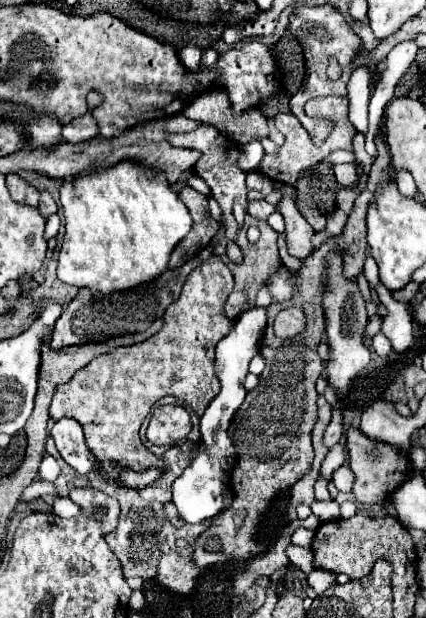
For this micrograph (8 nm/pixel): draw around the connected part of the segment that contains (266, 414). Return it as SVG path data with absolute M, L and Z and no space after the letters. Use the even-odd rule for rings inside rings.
M378 136L378 156L374 158L372 170L368 174L366 190L356 198L354 210L348 214L348 222L340 236L328 238L322 242L322 246L304 260L300 272L302 272L302 288L300 294L294 296L294 300L288 300L286 304L272 304L268 312L268 326L264 332L264 342L260 348L260 354L266 360L266 368L260 374L258 386L248 392L244 404L236 410L234 420L228 428L228 436L232 438L236 446L236 464L230 474L230 488L234 492L234 504L232 508L236 512L220 512L212 518L212 524L196 538L194 552L190 560L196 566L210 566L216 562L224 562L230 556L234 558L248 558L264 548L256 544L256 524L260 520L260 514L268 508L268 502L278 492L288 492L292 484L296 484L306 472L312 468L314 450L312 450L312 428L316 424L316 380L324 370L324 362L318 356L318 344L322 342L326 318L324 318L324 282L322 274L326 272L326 256L328 252L342 252L342 272L346 278L356 278L362 272L364 260L366 260L366 206L372 202L378 186L382 182L392 180L390 178L390 160L388 150L384 146L382 136ZM286 306L300 306L306 312L306 328L300 336L292 340L280 340L272 332L272 320L278 314L278 310L284 310ZM216 538L218 548L210 550L208 540Z

